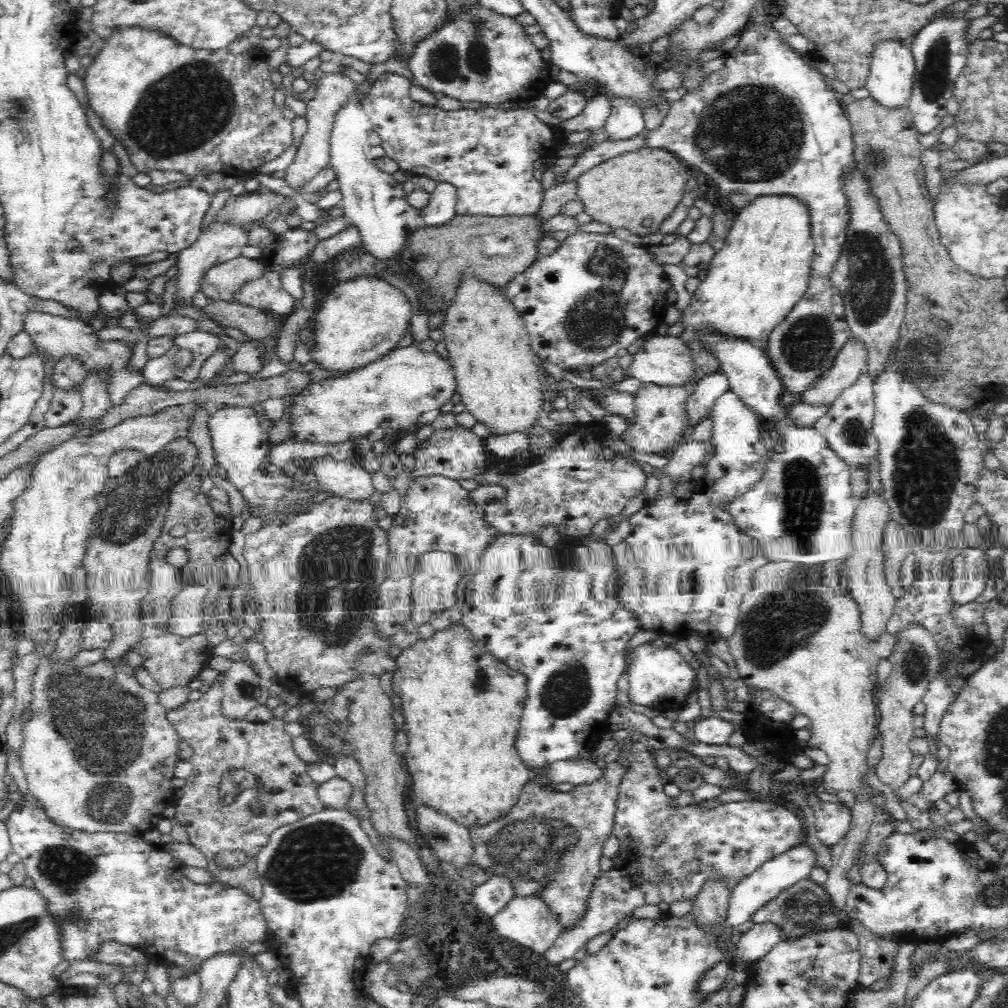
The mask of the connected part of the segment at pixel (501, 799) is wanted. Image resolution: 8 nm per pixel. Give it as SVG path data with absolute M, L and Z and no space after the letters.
M458 619L458 622L451 623L448 627L443 628L443 630L438 630L428 640L418 638L414 644L407 647L395 660L395 672L392 674L392 690L402 700L403 728L407 738L407 752L402 760L405 762L404 768L412 776L412 797L419 798L426 806L431 806L436 810L441 810L444 814L449 814L458 824L465 827L484 826L492 818L498 818L504 811L510 810L510 806L514 806L519 791L522 790L522 786L532 778L530 770L522 762L522 759L520 759L520 755L518 755L517 748L515 747L517 731L519 730L527 696L527 685L524 674L496 659L484 647L484 644L472 635L472 631L466 628L466 625L460 619Z

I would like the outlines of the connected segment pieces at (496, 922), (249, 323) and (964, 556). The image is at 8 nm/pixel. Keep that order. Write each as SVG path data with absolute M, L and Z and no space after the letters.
M514 898L492 918L492 926L500 938L506 938L534 954L544 954L561 935L558 921L538 898Z
M213 300L204 308L204 312L212 318L213 322L225 328L236 328L252 339L264 339L280 334L284 322L274 321L274 317L266 317L258 310L236 302L230 303L223 300Z
M969 548L962 550L962 554L954 557L951 570L951 594L953 602L972 602L984 592L987 582L992 579L992 564L988 563L986 558L986 550L984 548Z

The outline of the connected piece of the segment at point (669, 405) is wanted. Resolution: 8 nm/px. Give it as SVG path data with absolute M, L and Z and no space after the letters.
M641 383L634 394L634 420L628 430L622 434L621 440L631 450L646 454L670 455L674 450L675 439L682 434L687 426L686 405L690 391L684 386L658 386L657 384Z

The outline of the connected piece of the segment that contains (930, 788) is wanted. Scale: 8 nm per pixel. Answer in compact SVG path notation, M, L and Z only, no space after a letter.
M947 769L937 771L926 782L923 782L921 789L910 796L909 801L917 806L925 815L928 815L934 808L934 803L943 798L948 792L959 790L955 774Z

